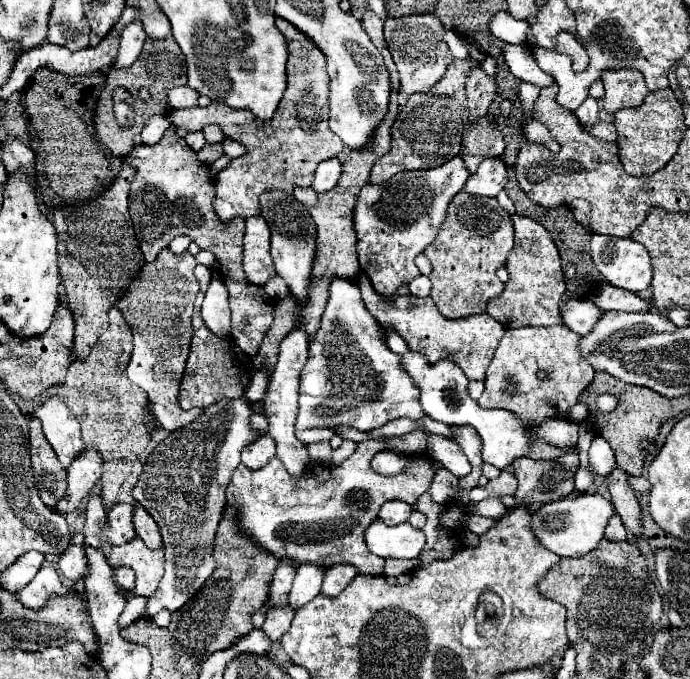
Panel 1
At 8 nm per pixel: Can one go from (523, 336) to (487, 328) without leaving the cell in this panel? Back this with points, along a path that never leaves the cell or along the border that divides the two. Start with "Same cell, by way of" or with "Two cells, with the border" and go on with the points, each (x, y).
Two cells, with the border (484, 380), (488, 367), (492, 362), (494, 351), (498, 348), (507, 328)

